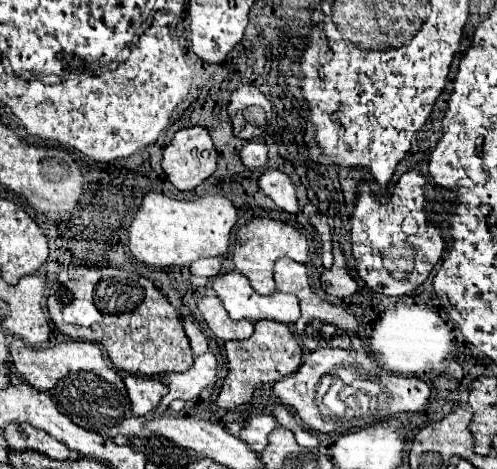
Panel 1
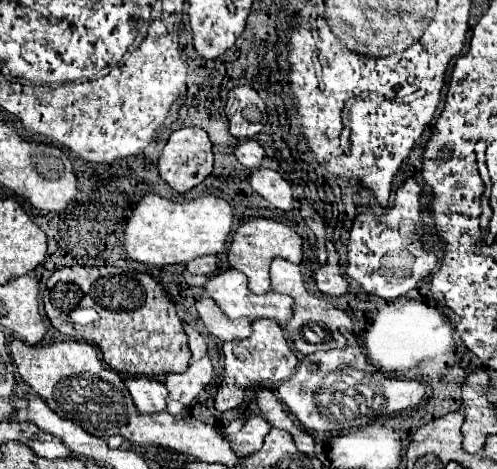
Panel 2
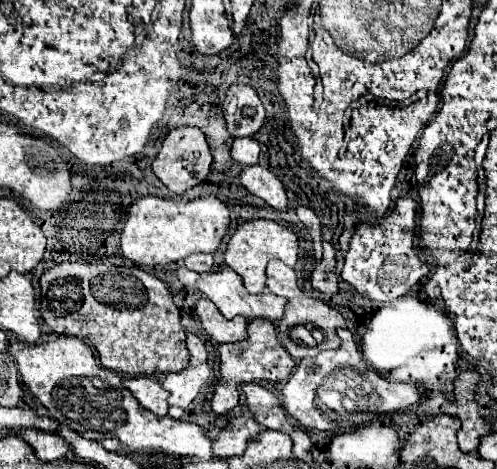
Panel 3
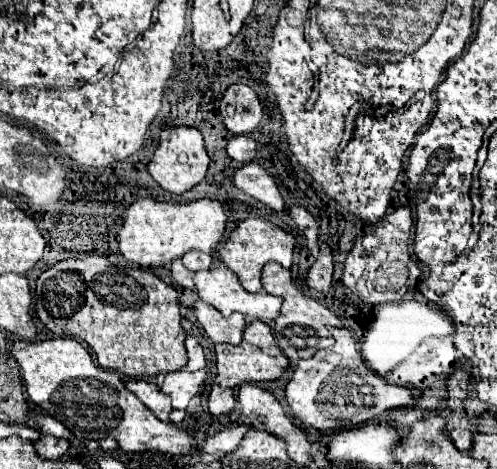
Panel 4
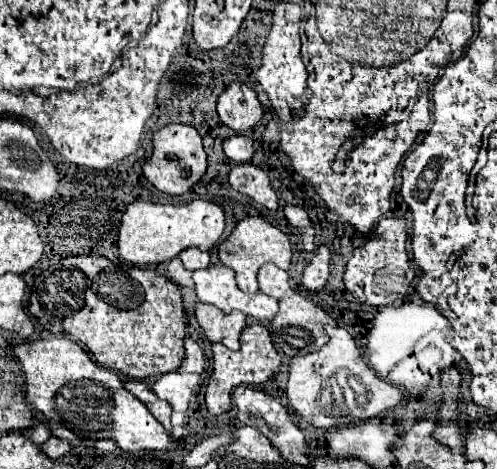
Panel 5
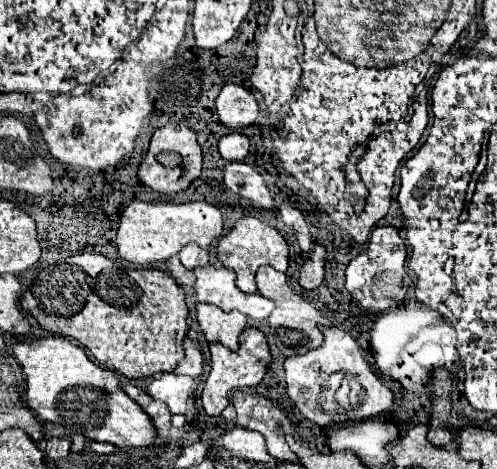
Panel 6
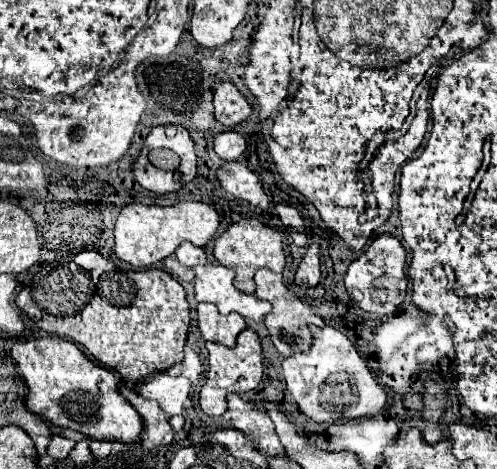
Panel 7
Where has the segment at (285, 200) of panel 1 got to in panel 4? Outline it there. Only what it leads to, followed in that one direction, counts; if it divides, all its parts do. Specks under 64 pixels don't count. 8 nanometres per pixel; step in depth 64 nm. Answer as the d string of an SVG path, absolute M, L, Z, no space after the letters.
M250 162L242 168L238 168L234 174L234 184L236 184L236 188L254 196L268 208L272 208L276 212L284 210L284 198L278 190L276 180L260 164Z

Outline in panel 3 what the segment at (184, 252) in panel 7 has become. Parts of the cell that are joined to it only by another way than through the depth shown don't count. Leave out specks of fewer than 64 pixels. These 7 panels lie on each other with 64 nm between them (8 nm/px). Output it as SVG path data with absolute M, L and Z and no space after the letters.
M196 254L196 256L188 256L188 260L184 260L184 266L188 270L194 270L194 272L210 272L212 266L214 266L214 260L212 260L212 254Z

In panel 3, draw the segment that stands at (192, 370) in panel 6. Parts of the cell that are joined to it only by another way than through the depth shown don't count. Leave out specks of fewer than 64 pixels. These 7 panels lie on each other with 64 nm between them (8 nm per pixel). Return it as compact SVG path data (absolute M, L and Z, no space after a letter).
M188 332L186 336L188 336L186 340L188 340L188 350L190 350L190 366L196 366L196 364L206 362L208 352L206 352L204 342L196 334L192 334L192 332Z

